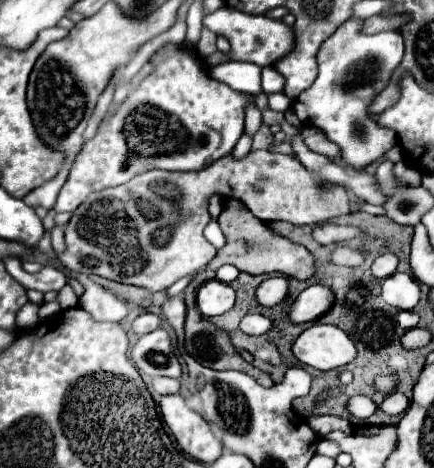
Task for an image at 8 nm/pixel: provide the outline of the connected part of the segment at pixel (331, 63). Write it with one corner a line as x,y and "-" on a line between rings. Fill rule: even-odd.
355,20
343,22
319,48
319,74
315,82
303,90
291,106
301,124
323,130
327,140
341,148
341,166
347,170
365,170
395,146
395,132
381,128
369,116
371,100
385,90
395,68
403,58
403,36
399,30
383,30
377,34
363,34
355,30
-
305,108
307,118
301,118

